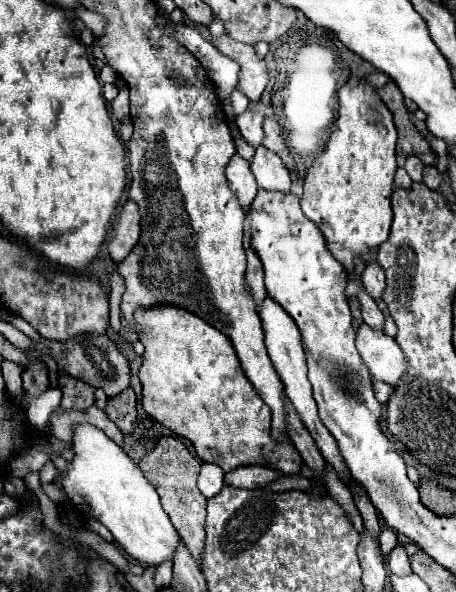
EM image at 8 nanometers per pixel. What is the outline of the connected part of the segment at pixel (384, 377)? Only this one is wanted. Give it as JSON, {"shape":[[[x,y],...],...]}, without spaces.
{"shape":[[[362,325],[356,335],[356,347],[374,379],[390,383],[392,387],[402,381],[408,369],[408,361],[392,337],[386,337],[384,333]]]}

